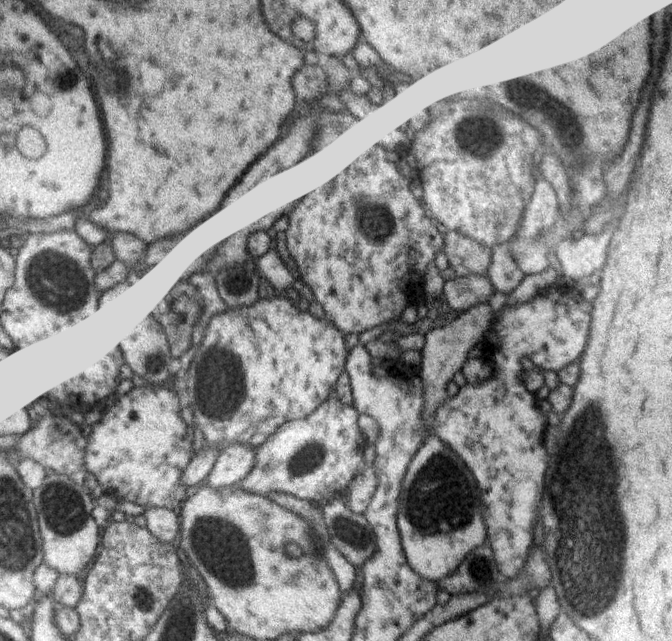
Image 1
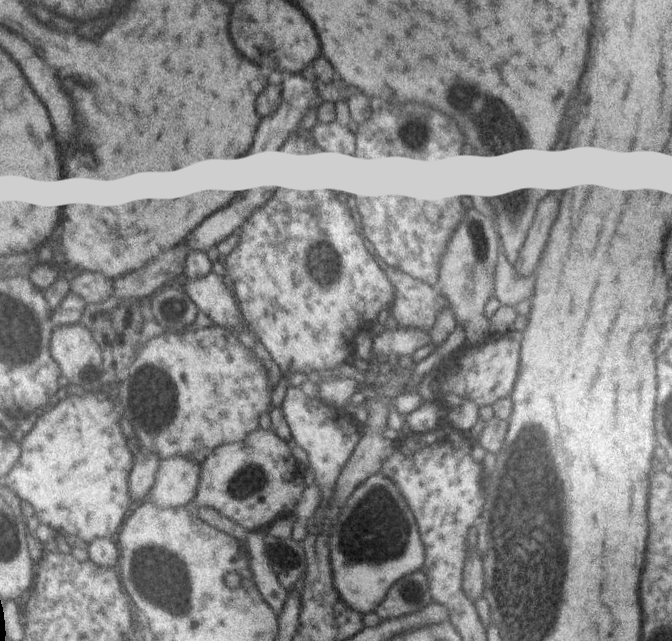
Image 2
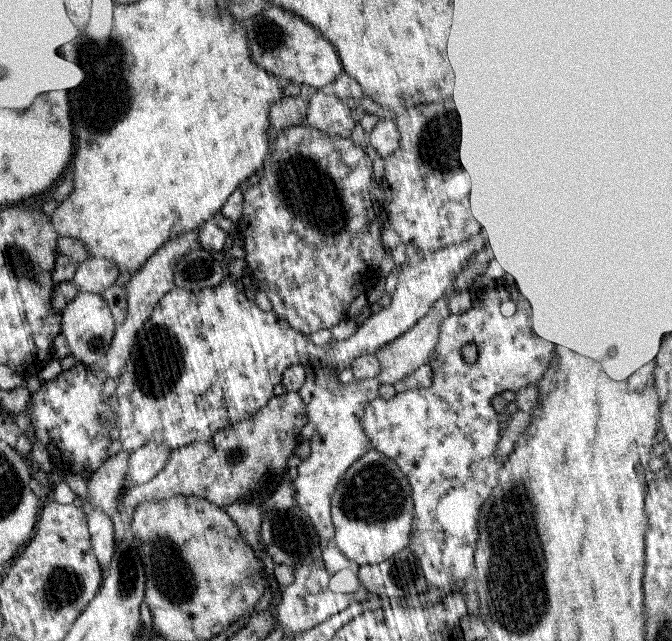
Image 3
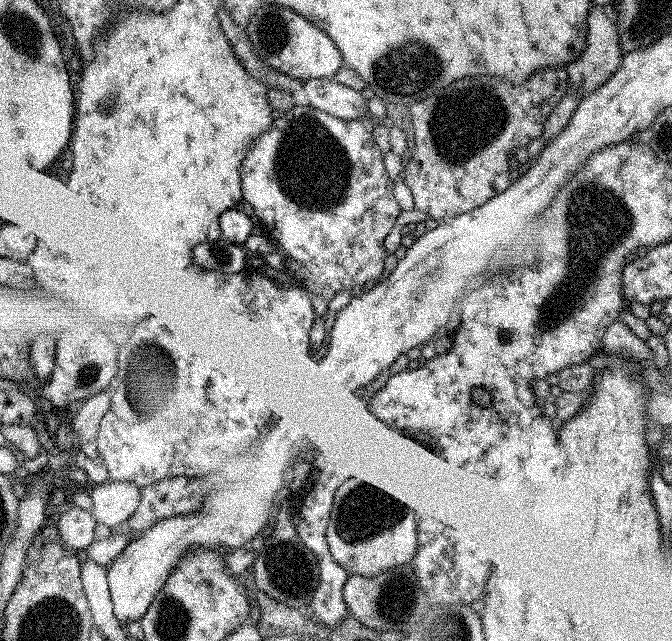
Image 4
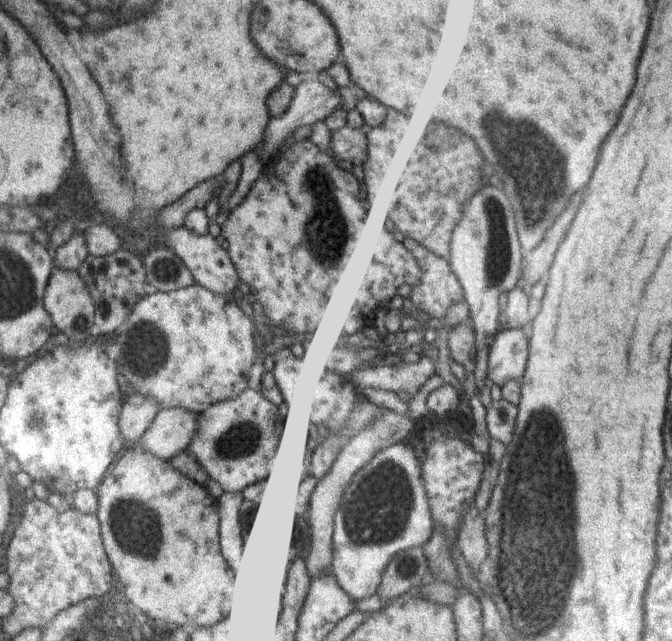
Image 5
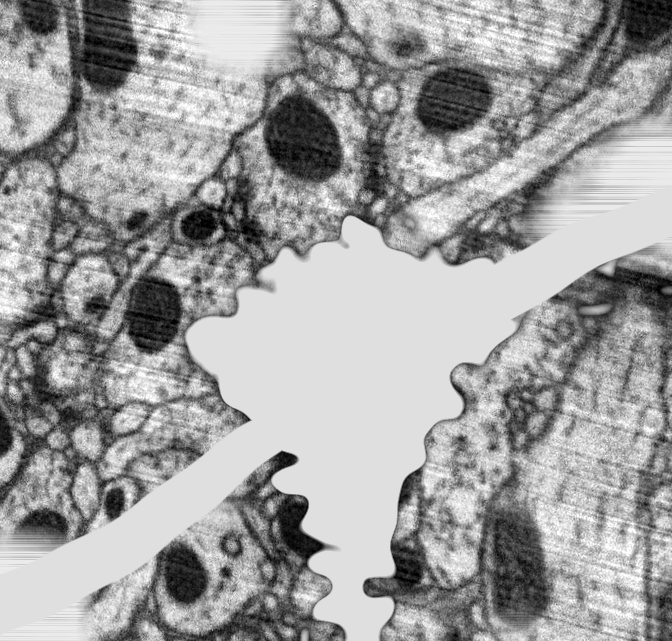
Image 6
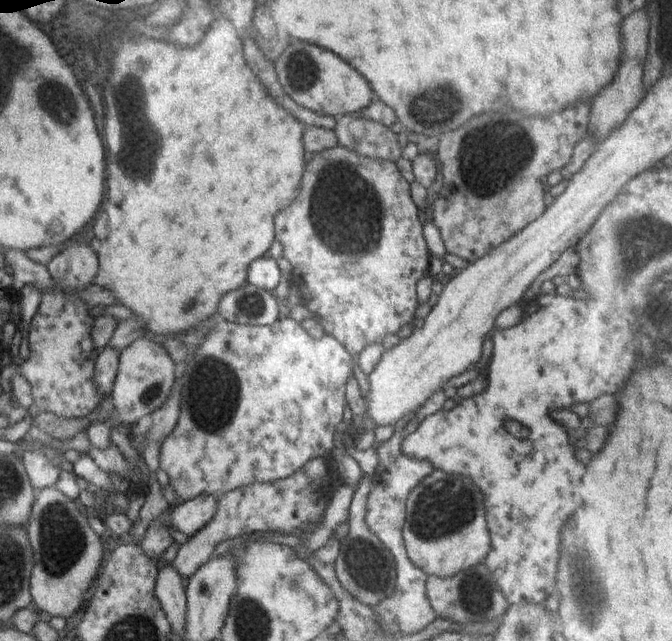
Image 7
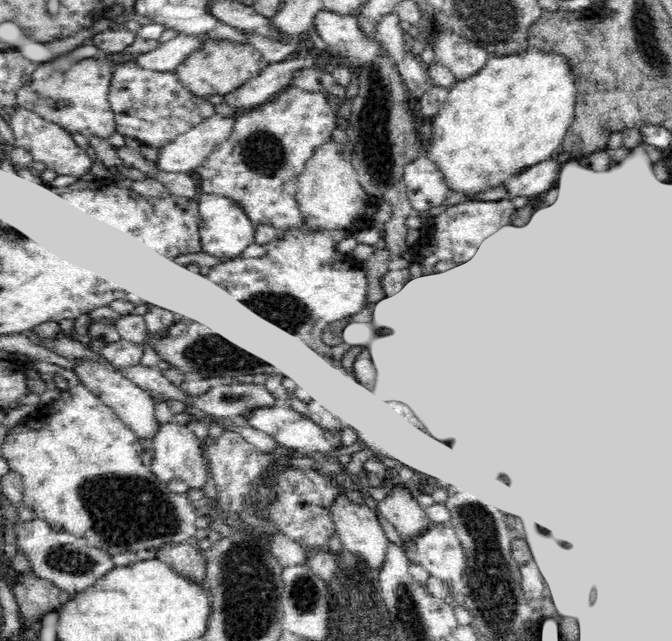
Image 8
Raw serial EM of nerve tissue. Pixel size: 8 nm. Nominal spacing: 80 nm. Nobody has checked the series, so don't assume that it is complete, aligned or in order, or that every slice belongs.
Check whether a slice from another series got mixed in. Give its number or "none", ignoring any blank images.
8

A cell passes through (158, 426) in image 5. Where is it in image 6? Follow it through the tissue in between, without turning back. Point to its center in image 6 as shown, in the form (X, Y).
(128, 419)

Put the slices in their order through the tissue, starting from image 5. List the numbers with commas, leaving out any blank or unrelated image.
5, 2, 1, 3, 6, 7, 4

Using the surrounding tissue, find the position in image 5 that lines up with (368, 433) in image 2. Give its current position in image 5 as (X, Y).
(382, 402)

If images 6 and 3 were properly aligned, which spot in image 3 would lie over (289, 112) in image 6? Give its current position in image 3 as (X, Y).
(291, 161)

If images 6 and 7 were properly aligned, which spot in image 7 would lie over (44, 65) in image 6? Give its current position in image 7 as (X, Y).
(75, 161)

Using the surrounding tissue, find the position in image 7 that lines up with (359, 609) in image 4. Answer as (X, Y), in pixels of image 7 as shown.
(441, 604)

